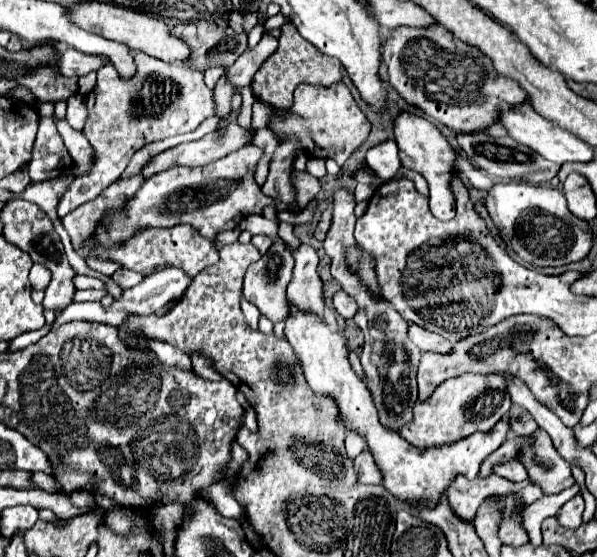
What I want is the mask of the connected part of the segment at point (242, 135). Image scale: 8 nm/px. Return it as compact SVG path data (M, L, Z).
M229 122L227 128L213 130L211 134L207 134L201 140L195 142L183 142L175 148L165 150L163 154L155 156L145 168L143 168L143 176L151 178L157 172L175 168L175 166L207 166L213 164L221 158L225 158L227 154L247 146L253 142L257 130L245 130L243 126L239 126L237 122Z

